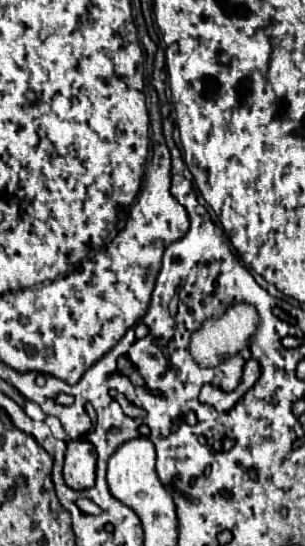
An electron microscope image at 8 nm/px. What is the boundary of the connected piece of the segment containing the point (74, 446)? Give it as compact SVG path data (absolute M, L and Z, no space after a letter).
M68 442L66 462L64 462L64 480L72 490L92 488L96 474L96 450L88 442Z

